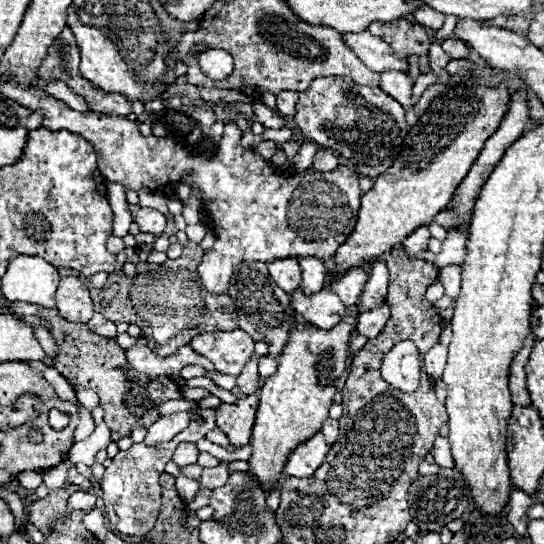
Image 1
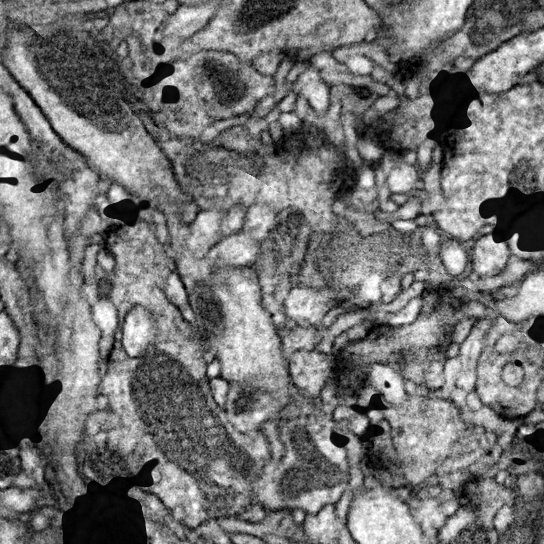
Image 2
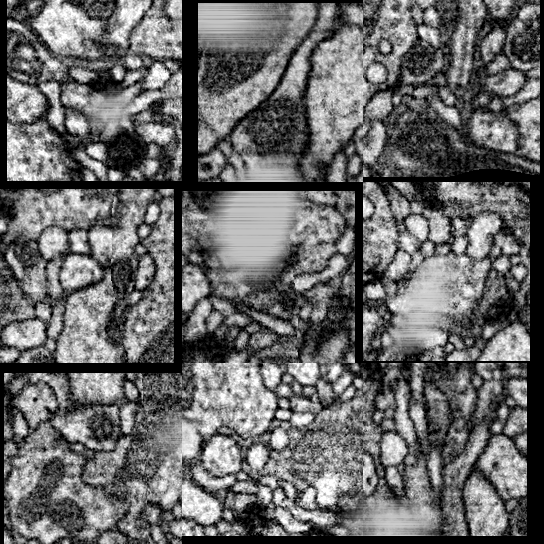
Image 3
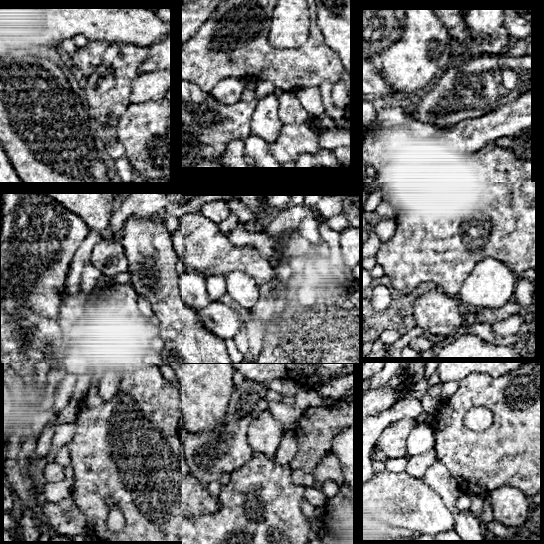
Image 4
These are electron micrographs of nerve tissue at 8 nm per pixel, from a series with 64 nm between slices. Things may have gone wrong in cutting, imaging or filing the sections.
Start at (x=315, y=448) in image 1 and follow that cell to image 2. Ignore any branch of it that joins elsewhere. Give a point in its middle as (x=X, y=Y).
(x=246, y=408)

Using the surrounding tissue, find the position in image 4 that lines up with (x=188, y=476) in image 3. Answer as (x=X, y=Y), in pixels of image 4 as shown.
(x=470, y=331)

